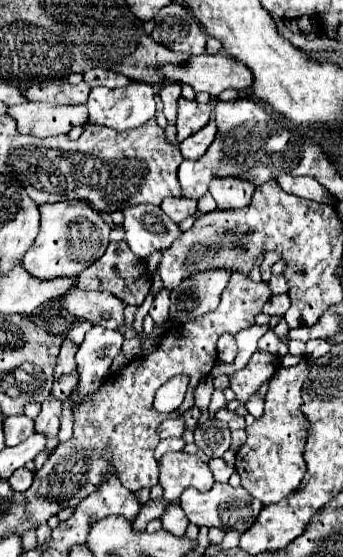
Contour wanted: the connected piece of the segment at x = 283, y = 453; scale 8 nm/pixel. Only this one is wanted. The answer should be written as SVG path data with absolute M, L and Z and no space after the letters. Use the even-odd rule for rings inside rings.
M304 357L298 365L280 369L268 387L264 413L250 427L246 427L248 441L242 445L236 457L236 469L242 477L242 487L264 505L278 503L298 489L306 473L304 447L308 437L308 419L300 411L302 407L302 387L314 365L312 357Z

